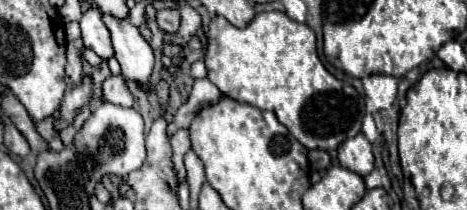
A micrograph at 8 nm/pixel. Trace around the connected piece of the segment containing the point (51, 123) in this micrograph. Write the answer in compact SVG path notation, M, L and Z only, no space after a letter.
M47 117L47 119L43 119L43 121L37 121L35 127L37 127L37 131L39 131L47 141L51 141L53 137L59 135L57 129L55 129L55 123L57 123L55 117Z

